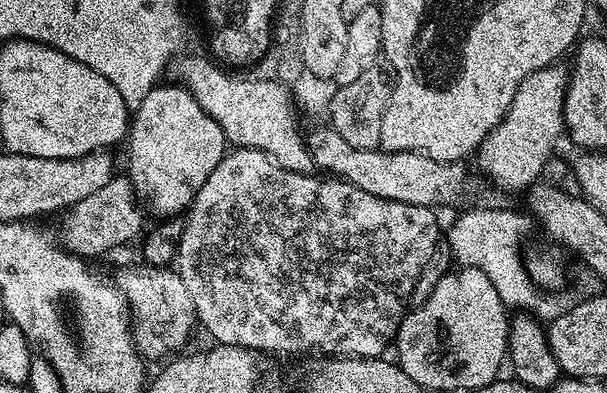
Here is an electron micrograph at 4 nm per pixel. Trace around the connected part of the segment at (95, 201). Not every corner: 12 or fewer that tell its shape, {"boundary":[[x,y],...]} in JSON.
{"boundary":[[127,177],[63,211],[59,245],[80,258],[139,239]]}

